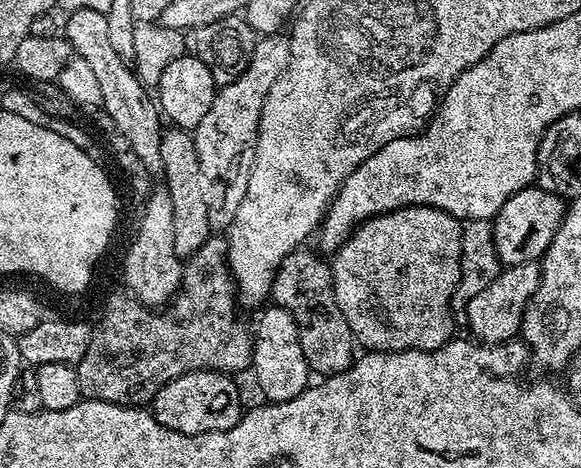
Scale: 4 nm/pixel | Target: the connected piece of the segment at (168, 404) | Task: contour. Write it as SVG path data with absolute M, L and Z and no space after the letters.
M191 371L182 377L174 377L174 381L158 389L150 404L151 413L159 423L166 425L166 429L174 429L187 435L234 429L234 425L238 425L240 420L242 406L240 407L240 391L232 379L235 378L231 374L222 371Z

